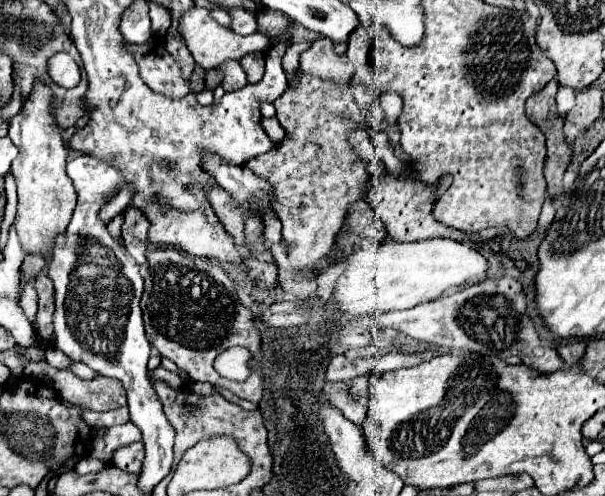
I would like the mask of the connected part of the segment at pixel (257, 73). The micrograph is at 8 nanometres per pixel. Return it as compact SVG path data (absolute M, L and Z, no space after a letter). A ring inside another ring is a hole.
M260 53L247 54L240 60L244 71L246 72L249 83L256 83L262 79L265 71L265 60Z

